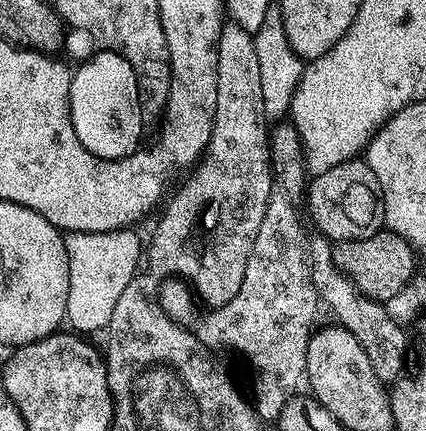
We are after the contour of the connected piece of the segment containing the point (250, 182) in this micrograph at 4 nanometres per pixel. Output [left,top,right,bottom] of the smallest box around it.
[159,23,274,235]

